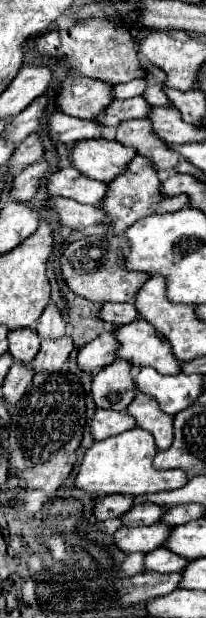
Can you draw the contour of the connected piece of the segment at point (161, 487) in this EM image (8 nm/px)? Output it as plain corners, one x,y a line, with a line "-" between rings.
129,429
121,435
107,437
103,441
95,441
83,455
83,461
75,475
75,487
95,493
95,495
145,495
157,491
171,491
185,485
187,475
181,469
157,471
153,469
153,457
157,447
153,445
153,437
143,433
143,429

